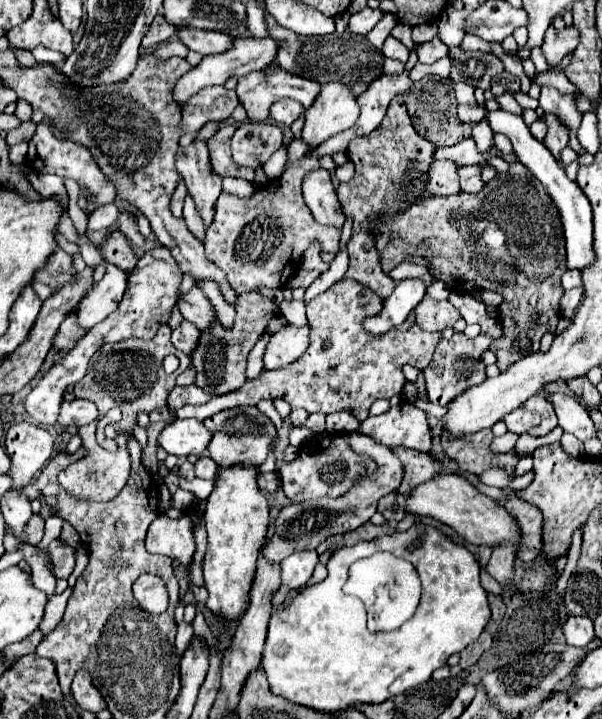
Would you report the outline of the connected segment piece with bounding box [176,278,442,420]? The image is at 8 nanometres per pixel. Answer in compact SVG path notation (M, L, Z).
M338 280L326 292L318 294L306 304L306 316L310 324L310 346L294 364L280 370L262 370L258 378L248 380L242 388L214 396L202 406L184 406L176 412L178 418L204 420L226 408L256 406L262 398L282 398L292 408L304 408L308 412L332 414L338 410L354 410L358 420L368 418L368 408L380 398L392 398L402 392L406 378L400 368L404 364L420 364L424 370L434 354L434 348L442 334L422 332L412 326L408 332L388 332L386 336L366 336L362 332L362 320L382 308L382 298L356 280Z

